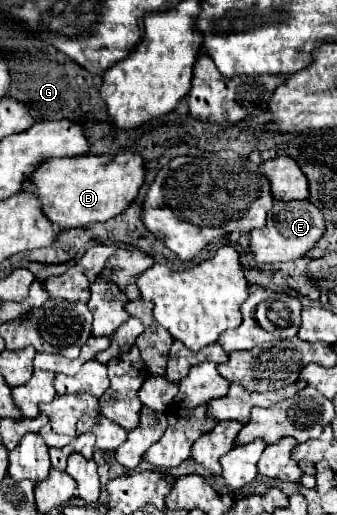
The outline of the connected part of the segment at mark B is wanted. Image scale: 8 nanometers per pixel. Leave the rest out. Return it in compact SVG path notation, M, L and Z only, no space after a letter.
M135 153L57 157L41 163L25 181L23 191L35 195L41 201L43 213L53 225L59 225L59 229L73 229L107 221L123 213L137 197L143 175L143 159Z

